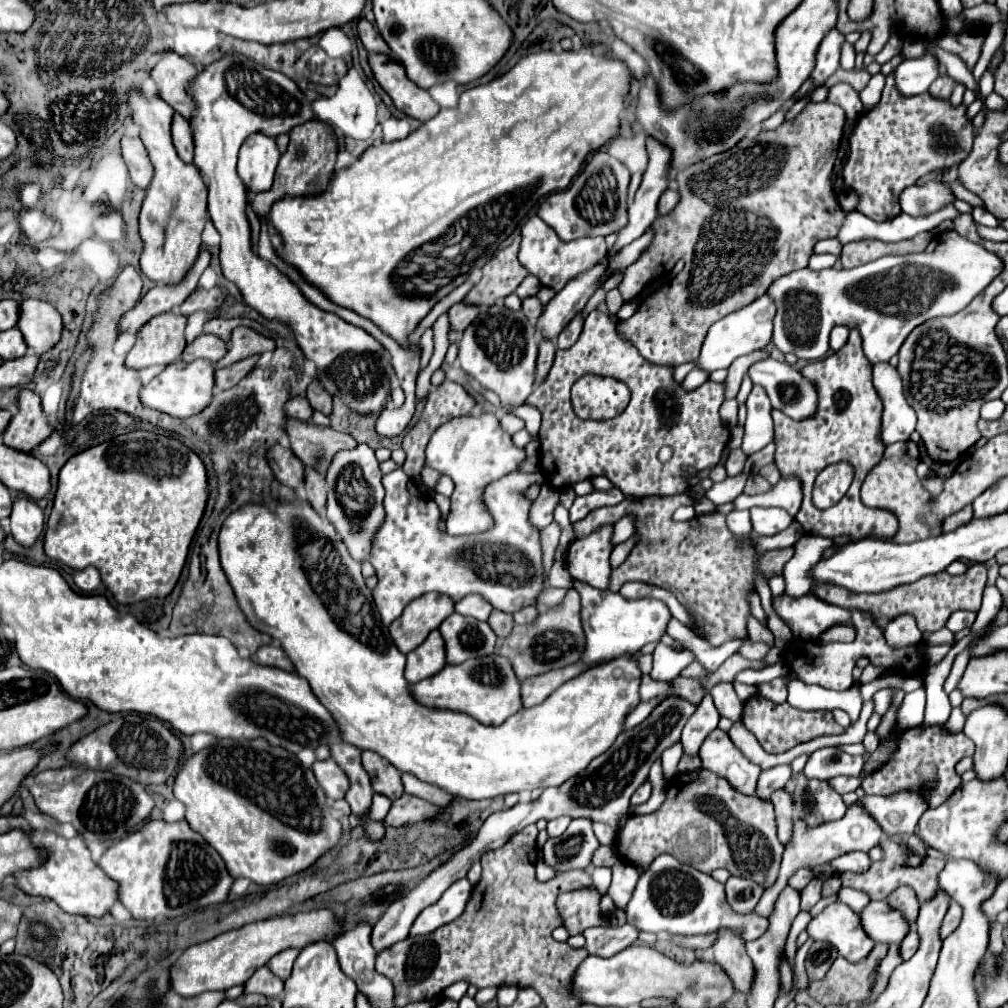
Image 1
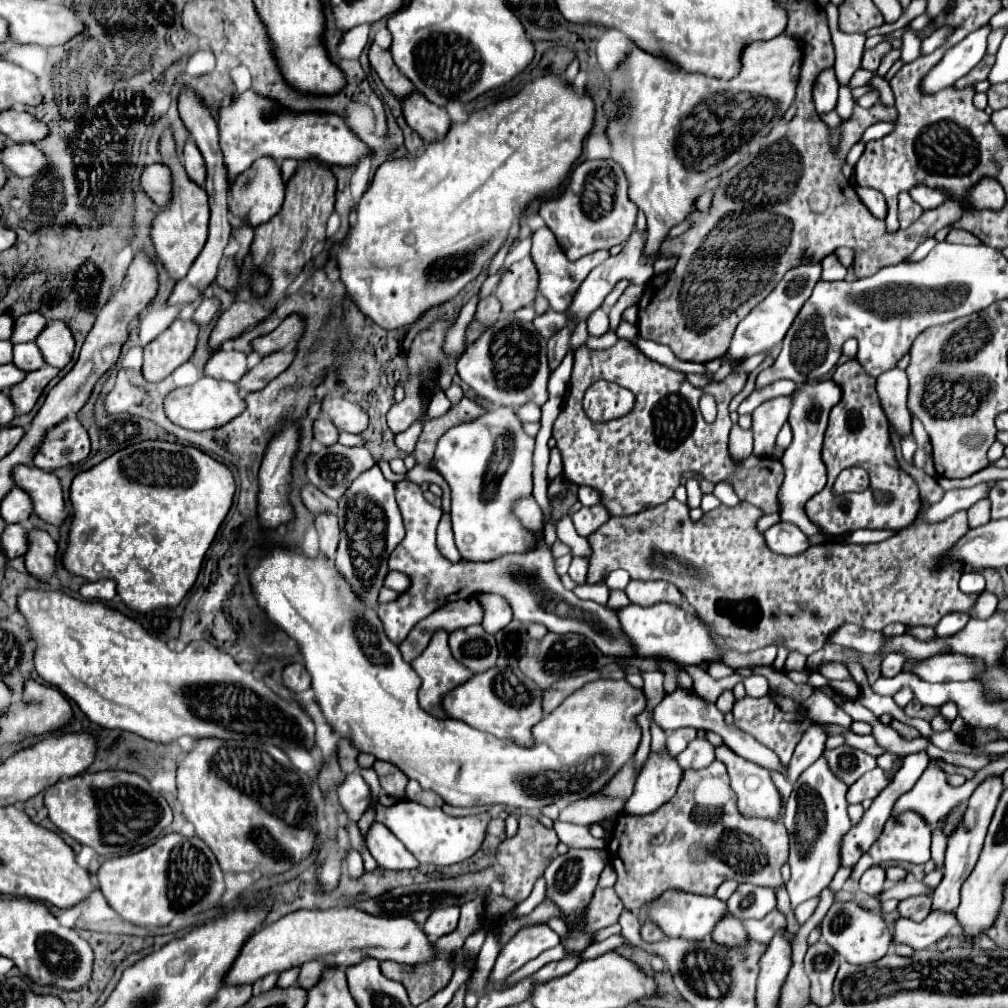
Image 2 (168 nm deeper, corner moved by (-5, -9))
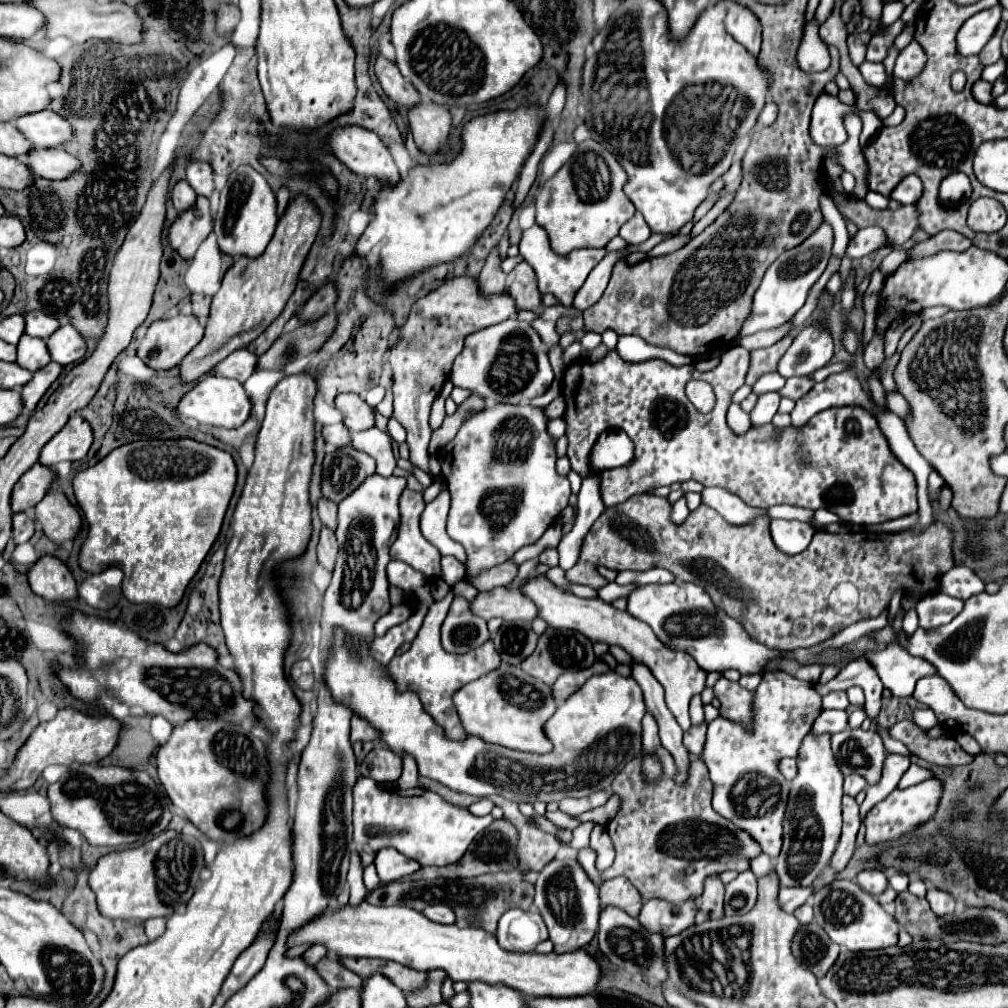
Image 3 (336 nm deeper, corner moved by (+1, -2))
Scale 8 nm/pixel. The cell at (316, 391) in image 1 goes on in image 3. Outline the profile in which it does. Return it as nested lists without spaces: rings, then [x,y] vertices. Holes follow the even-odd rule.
[[[338,394],[334,404],[340,410],[342,422],[348,430],[358,432],[374,426],[374,412],[358,394]]]

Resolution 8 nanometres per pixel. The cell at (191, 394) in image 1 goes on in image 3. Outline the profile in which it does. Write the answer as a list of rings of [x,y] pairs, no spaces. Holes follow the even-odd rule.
[[[208,374],[200,378],[200,382],[196,382],[194,388],[182,396],[182,400],[176,406],[176,412],[182,418],[192,418],[206,426],[238,428],[240,424],[244,424],[244,420],[250,414],[250,398],[238,380],[228,380],[228,378],[218,378]]]

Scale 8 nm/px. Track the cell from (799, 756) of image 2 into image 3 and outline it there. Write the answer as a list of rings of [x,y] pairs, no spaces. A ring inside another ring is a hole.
[[[822,710],[814,720],[810,734],[836,734],[848,726],[848,714],[844,710]]]

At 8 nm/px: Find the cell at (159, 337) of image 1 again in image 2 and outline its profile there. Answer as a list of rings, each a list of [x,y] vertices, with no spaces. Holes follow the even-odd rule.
[[[174,321],[164,333],[144,347],[144,379],[162,381],[176,367],[186,363],[198,341],[198,325],[194,321]]]

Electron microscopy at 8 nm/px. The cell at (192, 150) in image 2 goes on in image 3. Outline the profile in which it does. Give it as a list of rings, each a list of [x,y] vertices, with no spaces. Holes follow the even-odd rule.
[[[192,160],[186,168],[186,180],[194,188],[194,192],[200,196],[208,198],[214,190],[214,174],[212,174],[212,166],[208,162]]]

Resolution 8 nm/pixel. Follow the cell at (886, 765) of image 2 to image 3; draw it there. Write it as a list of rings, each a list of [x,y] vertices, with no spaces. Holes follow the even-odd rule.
[[[888,752],[886,754],[886,760],[884,760],[884,776],[880,776],[880,780],[874,786],[868,786],[866,788],[866,800],[860,804],[861,827],[856,839],[856,848],[865,839],[864,819],[866,818],[866,814],[870,812],[870,808],[874,804],[878,804],[880,800],[884,800],[898,786],[900,778],[908,770],[908,766],[910,766],[910,758],[908,756],[894,754],[894,752]]]

